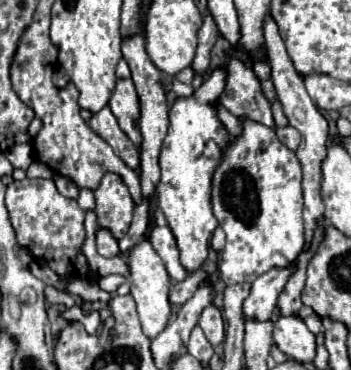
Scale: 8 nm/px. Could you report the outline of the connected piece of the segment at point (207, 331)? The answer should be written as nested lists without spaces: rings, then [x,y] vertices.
[[[214,305],[204,309],[198,325],[202,327],[202,331],[212,347],[216,347],[224,341],[224,319],[222,319],[222,313]]]

